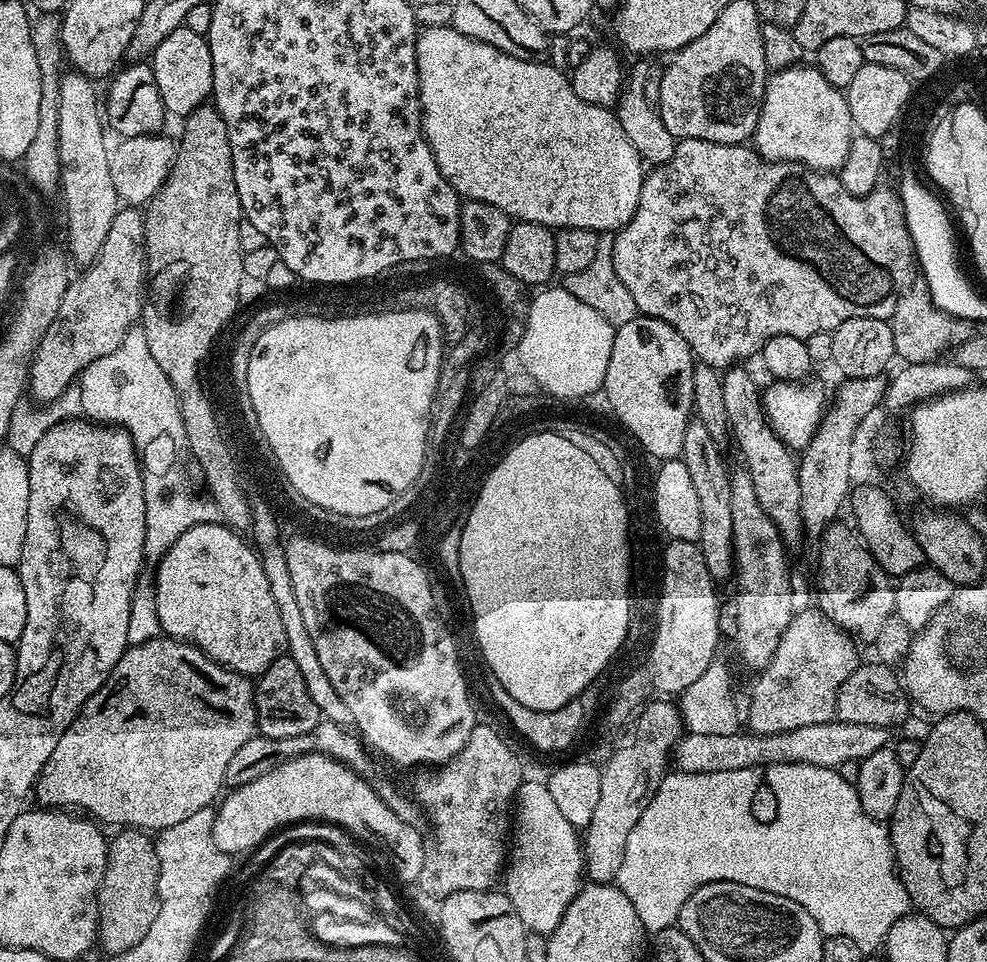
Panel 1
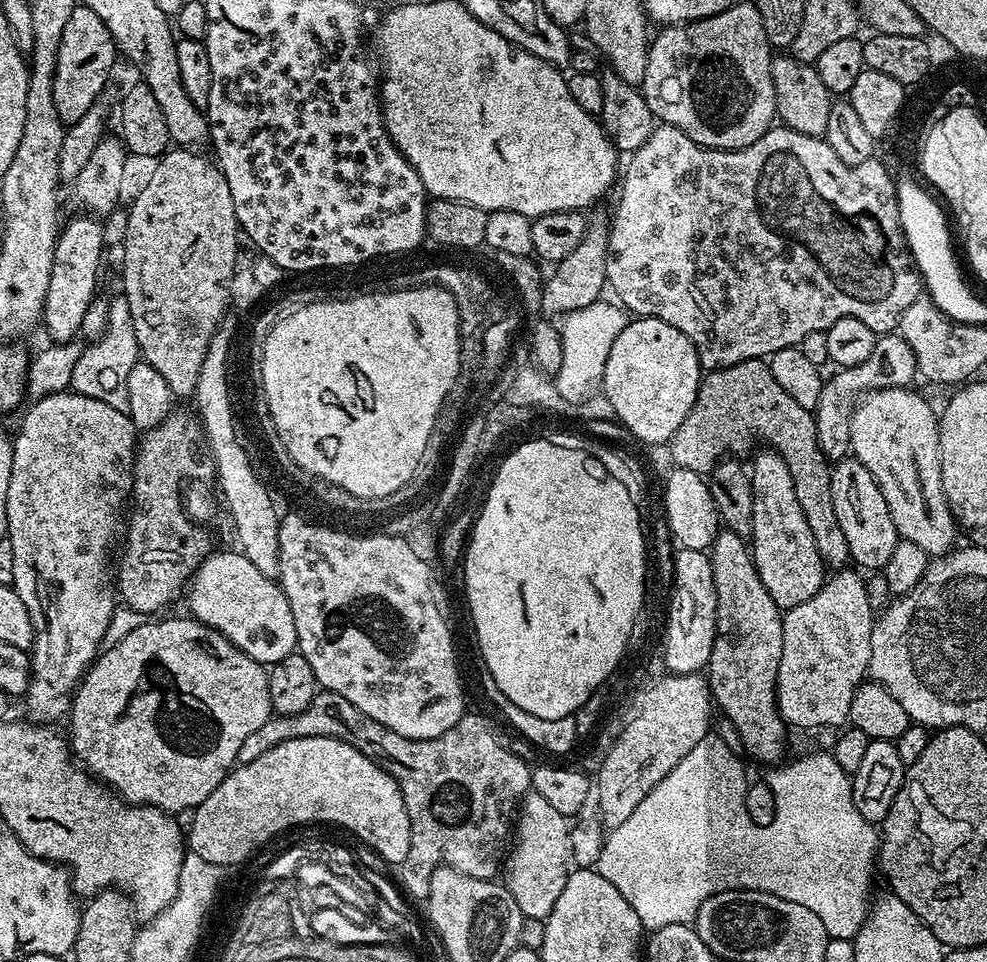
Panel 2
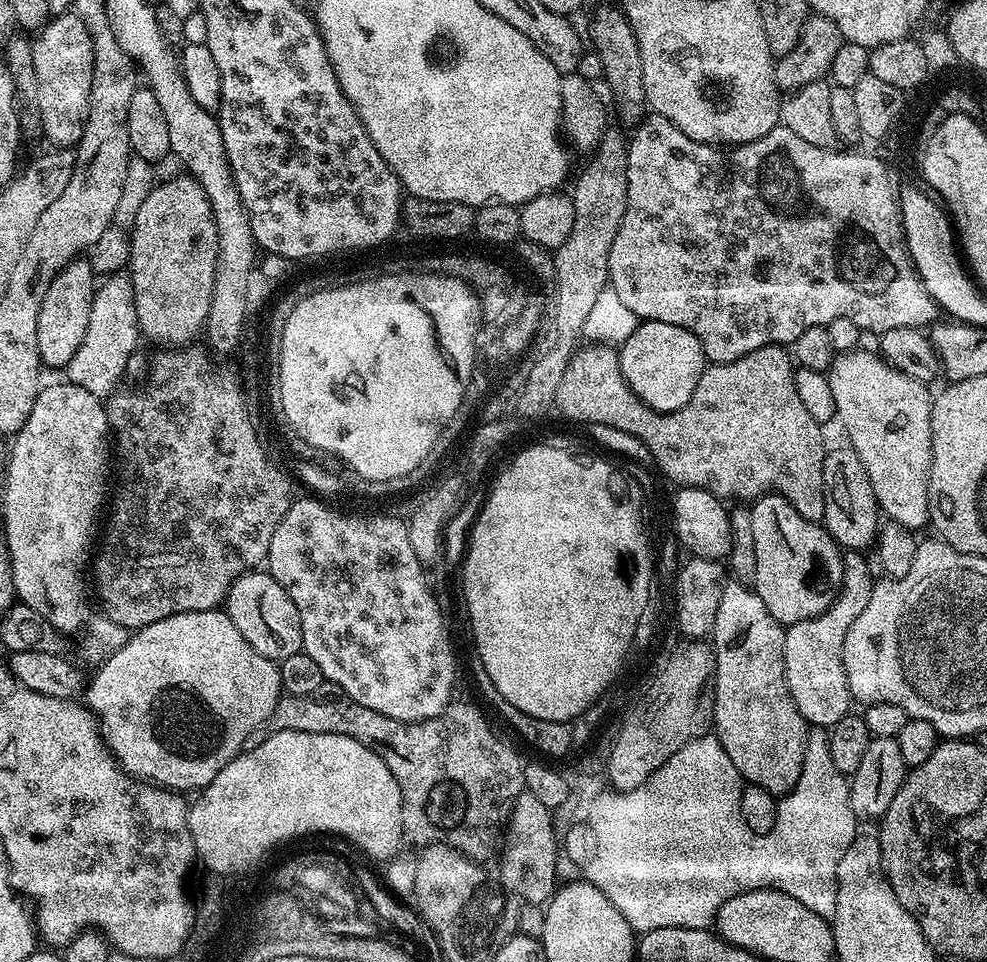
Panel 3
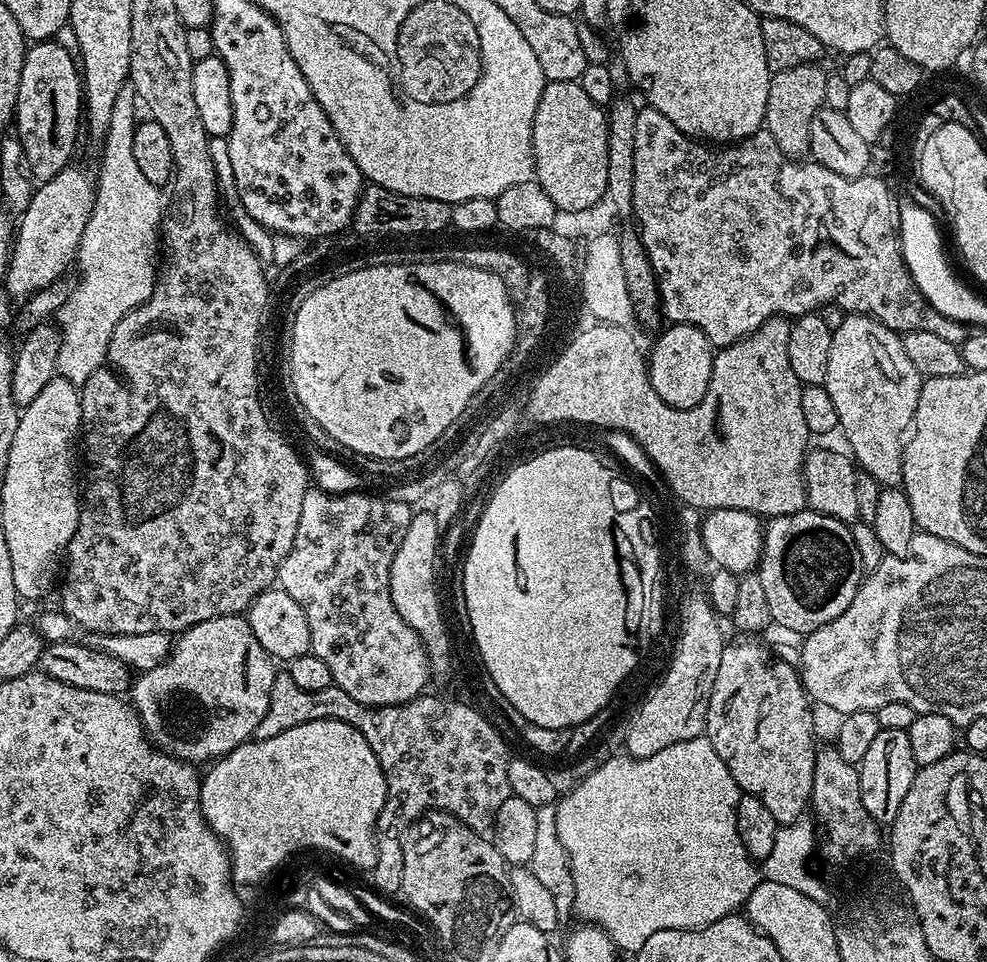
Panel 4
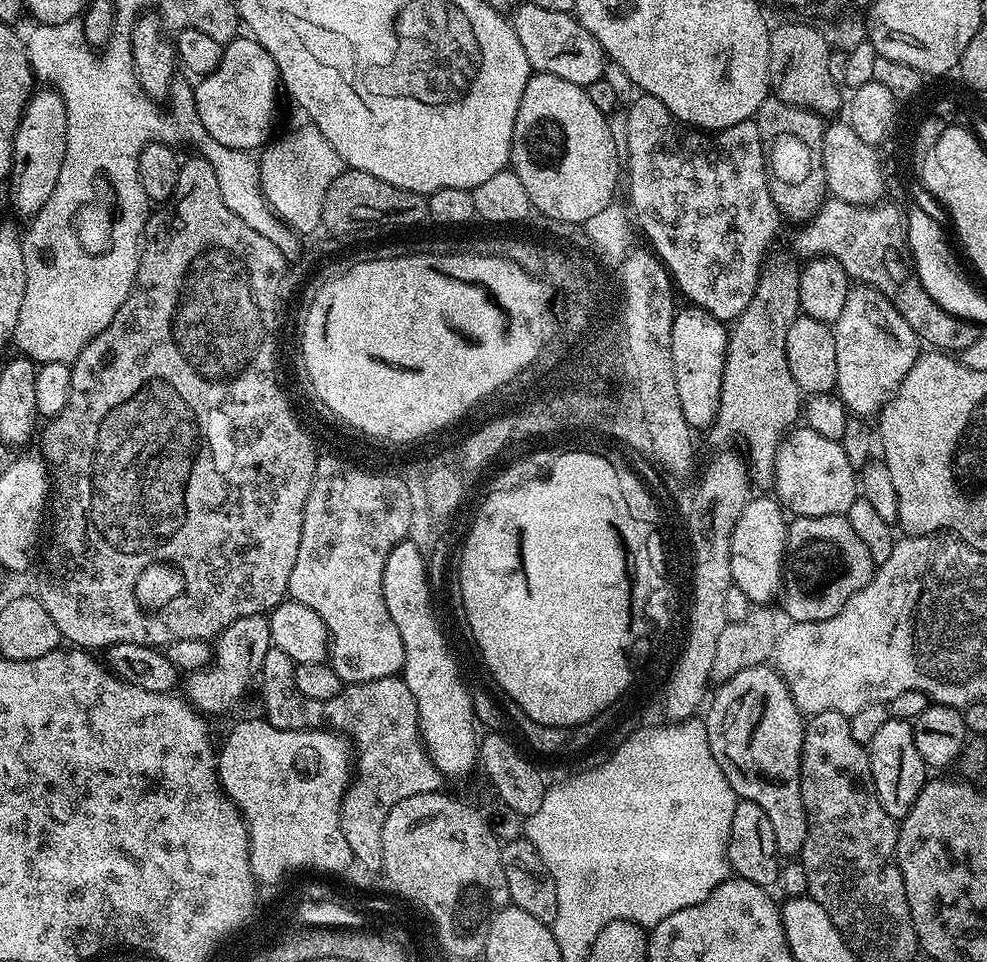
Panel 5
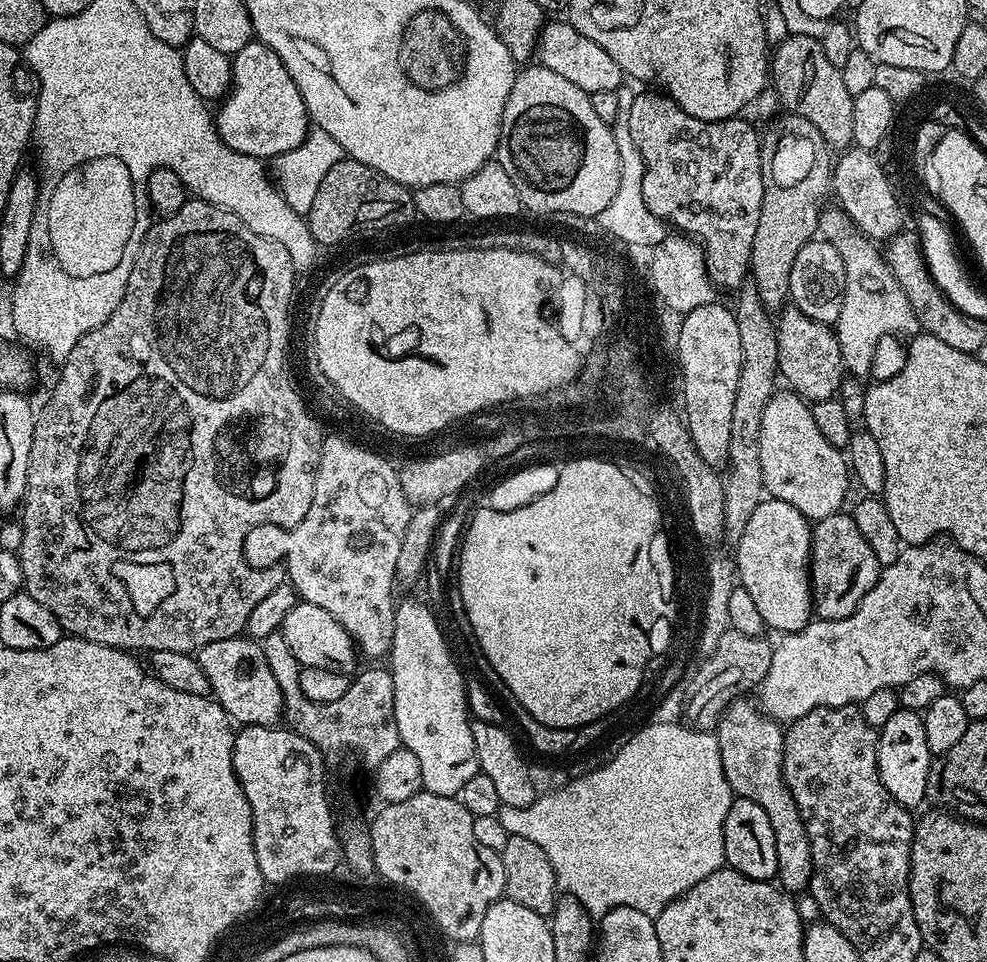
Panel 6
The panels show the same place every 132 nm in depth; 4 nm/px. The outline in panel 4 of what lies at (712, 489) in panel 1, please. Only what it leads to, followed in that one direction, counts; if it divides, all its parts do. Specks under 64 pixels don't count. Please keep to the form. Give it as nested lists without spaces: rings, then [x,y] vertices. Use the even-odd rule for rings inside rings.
[[[740,638],[725,643],[722,663],[718,666],[718,678],[714,678],[714,690],[710,694],[706,735],[718,750],[718,758],[726,762],[726,770],[734,774],[741,793],[758,798],[770,814],[774,814],[777,825],[792,824],[805,815],[812,799],[814,766],[816,765],[816,724],[812,721],[810,697],[804,691],[800,673],[784,660],[779,660],[756,638]]]

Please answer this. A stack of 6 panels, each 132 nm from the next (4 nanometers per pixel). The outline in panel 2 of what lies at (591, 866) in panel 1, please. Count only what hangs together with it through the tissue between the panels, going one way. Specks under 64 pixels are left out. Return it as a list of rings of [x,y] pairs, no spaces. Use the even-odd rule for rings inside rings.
[[[695,677],[664,680],[664,683],[639,699],[620,743],[613,748],[608,763],[594,776],[594,800],[600,803],[598,816],[605,829],[622,826],[622,822],[626,822],[626,818],[638,810],[638,802],[642,802],[642,798],[646,798],[646,794],[650,794],[650,790],[654,790],[654,786],[658,786],[658,782],[662,782],[662,778],[666,778],[666,774],[670,774],[670,770],[674,770],[674,766],[678,766],[678,762],[682,762],[682,758],[686,758],[686,754],[690,754],[690,750],[694,750],[694,746],[698,746],[698,742],[710,734],[708,726],[712,722],[712,712],[714,701],[712,691],[708,689],[708,681],[701,683]]]

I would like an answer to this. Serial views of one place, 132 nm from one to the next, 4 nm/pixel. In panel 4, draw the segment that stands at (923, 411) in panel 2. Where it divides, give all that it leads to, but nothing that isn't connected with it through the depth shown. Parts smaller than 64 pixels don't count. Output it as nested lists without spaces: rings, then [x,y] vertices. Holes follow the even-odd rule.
[[[845,315],[842,326],[832,330],[830,362],[826,362],[826,378],[823,385],[838,409],[839,431],[844,432],[845,438],[848,439],[855,463],[863,471],[865,468],[877,480],[877,485],[896,486],[902,481],[906,433],[913,427],[916,419],[921,383],[920,371],[914,366],[914,362],[910,362],[903,339],[873,316]]]

